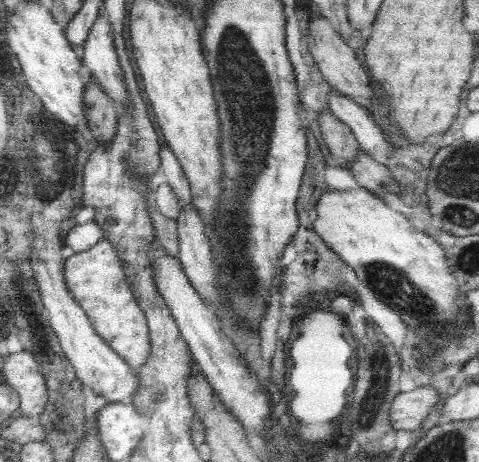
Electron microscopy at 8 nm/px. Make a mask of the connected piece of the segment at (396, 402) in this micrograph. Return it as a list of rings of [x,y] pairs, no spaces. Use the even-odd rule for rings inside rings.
[[[422,381],[413,390],[396,394],[388,408],[391,428],[395,431],[421,428],[420,423],[441,397],[431,381]]]

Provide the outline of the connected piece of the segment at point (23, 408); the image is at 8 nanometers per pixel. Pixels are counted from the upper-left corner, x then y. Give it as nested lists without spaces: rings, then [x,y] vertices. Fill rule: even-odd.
[[[21,351],[4,353],[1,359],[3,381],[18,396],[16,415],[38,422],[47,402],[47,391],[34,356],[29,351]]]

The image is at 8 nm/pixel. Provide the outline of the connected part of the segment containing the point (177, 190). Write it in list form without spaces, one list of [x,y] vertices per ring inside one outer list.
[[[167,145],[160,146],[158,157],[160,160],[161,172],[163,172],[163,176],[165,176],[165,182],[174,192],[180,208],[191,205],[190,188],[187,179],[175,155],[171,152],[171,149]]]

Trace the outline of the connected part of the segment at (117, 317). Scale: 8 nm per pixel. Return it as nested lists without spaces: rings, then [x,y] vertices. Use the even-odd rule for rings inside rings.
[[[102,238],[91,248],[64,259],[62,273],[67,292],[91,322],[91,329],[127,364],[131,374],[136,374],[149,352],[149,330],[114,248]]]

